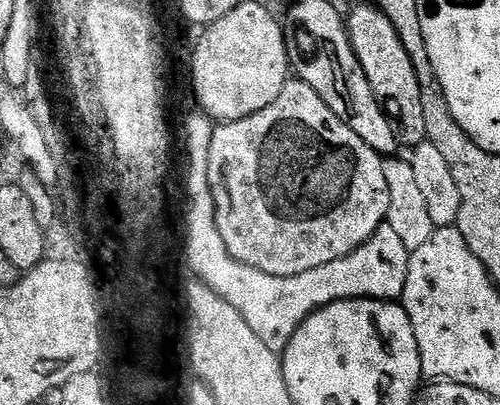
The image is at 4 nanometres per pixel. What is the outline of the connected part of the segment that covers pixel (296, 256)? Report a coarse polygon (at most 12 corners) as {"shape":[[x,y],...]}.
{"shape":[[289,80],[217,125],[241,266],[283,278],[385,225],[380,153]]}

